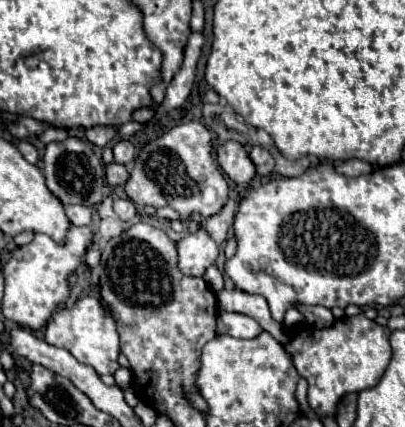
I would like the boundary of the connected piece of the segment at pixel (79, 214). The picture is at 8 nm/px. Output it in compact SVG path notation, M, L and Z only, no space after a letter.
M67 206L65 214L73 226L91 224L91 216L93 216L91 208L87 208L87 206Z

